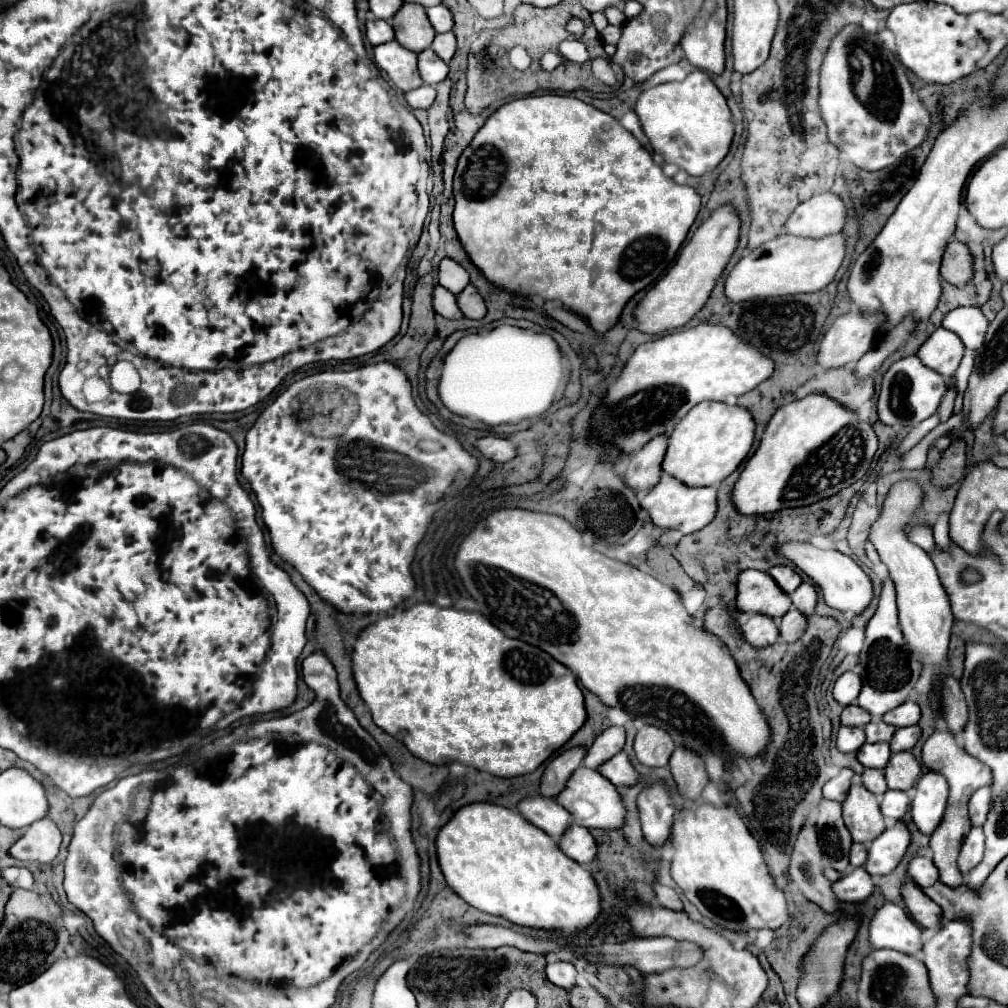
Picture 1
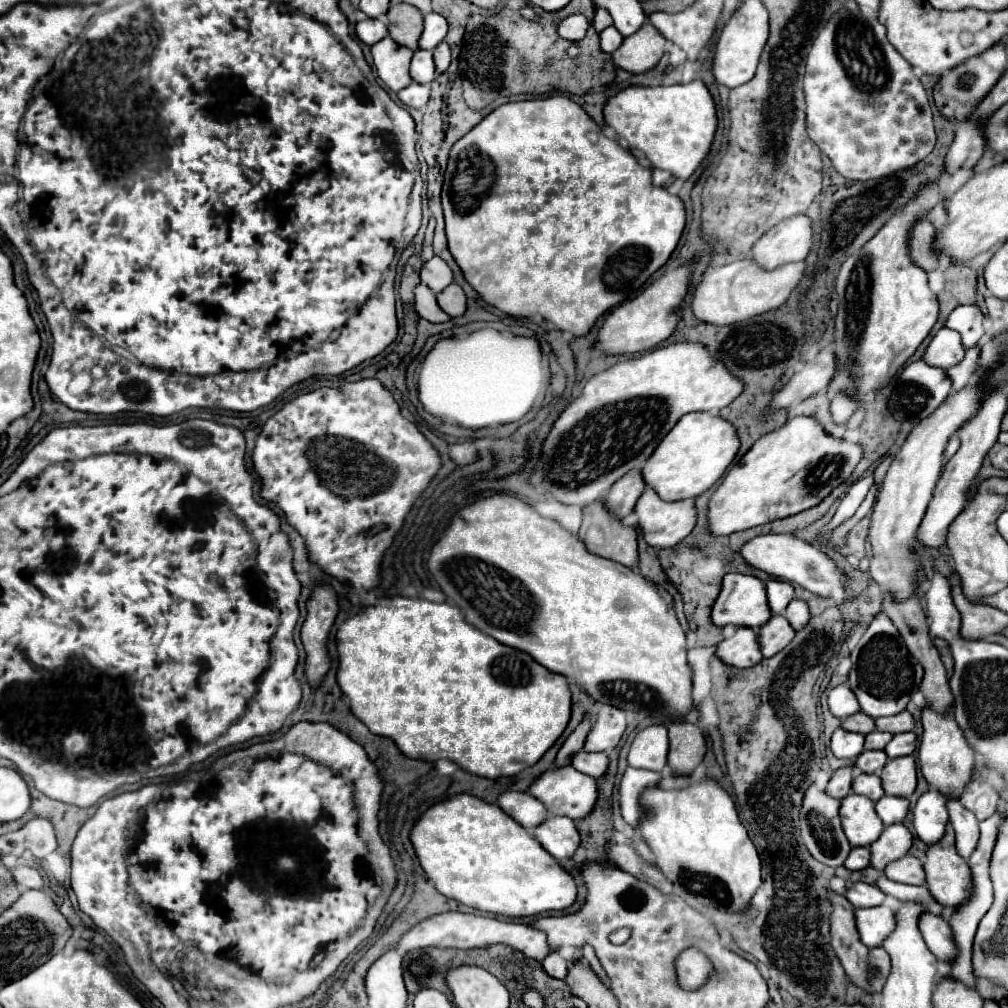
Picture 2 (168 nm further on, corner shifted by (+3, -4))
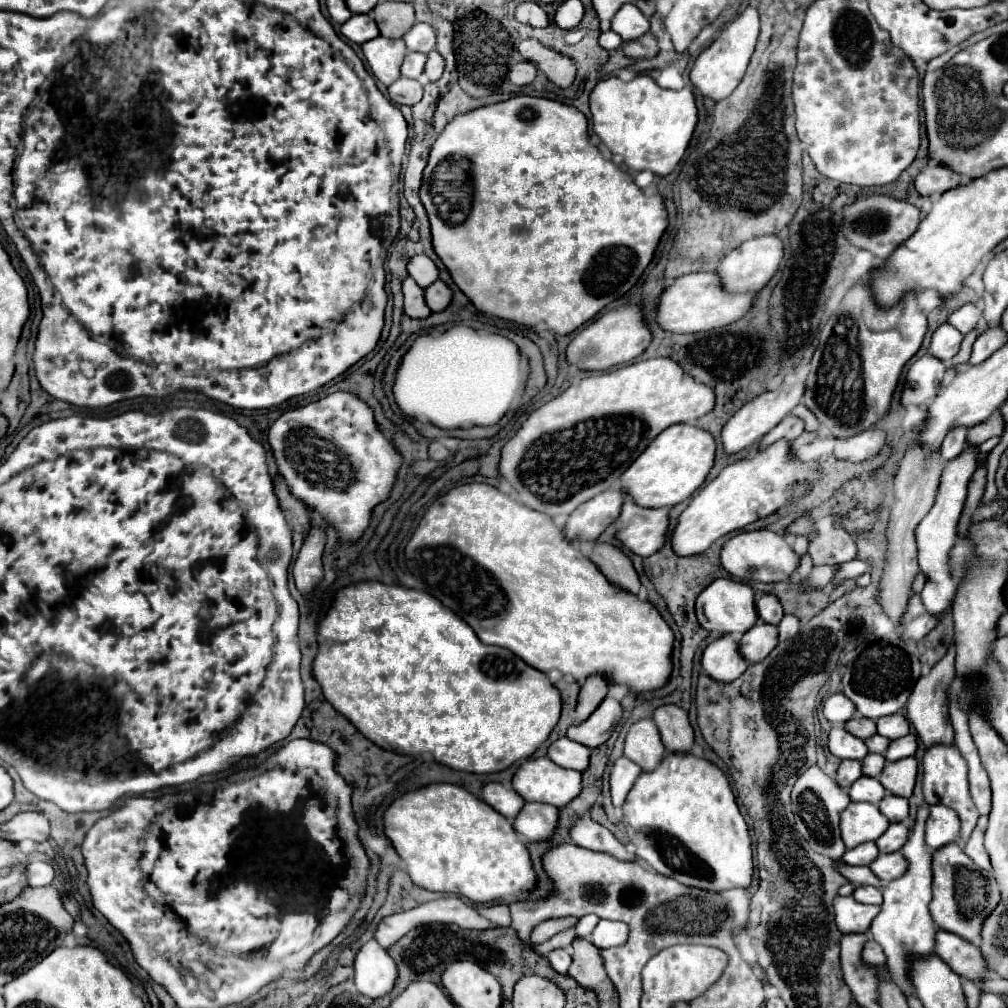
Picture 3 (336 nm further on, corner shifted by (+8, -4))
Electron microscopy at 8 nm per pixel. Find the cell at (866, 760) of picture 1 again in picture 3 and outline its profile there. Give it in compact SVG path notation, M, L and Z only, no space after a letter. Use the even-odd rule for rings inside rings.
M867 753L865 759L861 761L861 765L863 765L861 767L863 775L867 775L867 777L879 777L879 771L885 765L885 757L883 755L875 755L875 753Z

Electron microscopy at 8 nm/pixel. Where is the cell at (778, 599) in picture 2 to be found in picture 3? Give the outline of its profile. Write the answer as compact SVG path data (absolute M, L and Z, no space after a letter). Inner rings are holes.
M765 593L757 599L757 613L761 617L761 621L767 621L771 625L779 625L781 617L783 617L783 607L777 595L773 593Z

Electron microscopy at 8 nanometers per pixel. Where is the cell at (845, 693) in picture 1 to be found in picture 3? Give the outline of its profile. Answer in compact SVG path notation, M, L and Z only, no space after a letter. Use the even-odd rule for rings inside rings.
M833 693L823 703L823 713L831 723L845 723L845 721L849 721L853 717L855 705L843 693Z

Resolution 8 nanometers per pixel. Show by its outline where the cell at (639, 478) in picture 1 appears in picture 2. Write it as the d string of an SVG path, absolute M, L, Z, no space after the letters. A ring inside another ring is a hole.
M630 471L624 475L624 479L618 479L614 487L608 491L606 497L602 497L602 503L608 505L610 513L616 513L616 519L624 519L632 513L636 499L642 495L646 483L638 471Z

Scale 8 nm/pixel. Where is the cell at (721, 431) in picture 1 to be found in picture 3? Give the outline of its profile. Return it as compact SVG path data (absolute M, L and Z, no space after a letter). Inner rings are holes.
M689 423L671 425L621 475L621 485L641 507L673 507L689 499L705 483L705 477L715 465L715 451L717 445L709 431Z

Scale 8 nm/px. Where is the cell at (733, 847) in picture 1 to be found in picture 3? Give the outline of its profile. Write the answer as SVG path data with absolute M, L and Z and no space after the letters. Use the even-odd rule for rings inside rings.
M667 755L657 769L645 771L635 781L623 805L623 825L629 841L637 847L637 857L651 865L657 873L681 881L687 887L697 887L721 893L735 887L751 887L753 859L747 823L737 809L735 797L723 771L703 757Z

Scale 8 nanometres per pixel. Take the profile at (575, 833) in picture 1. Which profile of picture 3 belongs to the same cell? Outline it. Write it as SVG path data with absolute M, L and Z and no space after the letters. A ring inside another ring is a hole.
M527 803L515 817L513 827L527 843L553 839L559 823L559 809L547 803Z

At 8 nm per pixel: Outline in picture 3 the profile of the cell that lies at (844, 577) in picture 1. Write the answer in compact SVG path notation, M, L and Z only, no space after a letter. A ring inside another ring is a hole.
M769 529L761 531L747 531L747 533L737 533L731 537L723 549L721 549L721 565L735 577L741 579L757 579L763 583L777 583L777 581L787 581L801 565L801 557L793 551L791 543L779 533L773 533Z

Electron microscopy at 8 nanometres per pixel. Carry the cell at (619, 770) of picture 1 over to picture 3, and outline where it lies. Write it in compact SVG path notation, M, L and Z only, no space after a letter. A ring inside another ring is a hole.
M561 737L557 739L549 751L547 751L547 757L565 767L565 769L575 769L575 771L585 771L589 767L589 757L591 757L591 751L567 737Z

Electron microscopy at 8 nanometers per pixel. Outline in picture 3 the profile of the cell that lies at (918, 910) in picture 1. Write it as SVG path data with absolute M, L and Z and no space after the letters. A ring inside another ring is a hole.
M939 929L935 935L935 955L965 979L979 981L987 973L979 949L973 943L959 939L959 935L951 935Z

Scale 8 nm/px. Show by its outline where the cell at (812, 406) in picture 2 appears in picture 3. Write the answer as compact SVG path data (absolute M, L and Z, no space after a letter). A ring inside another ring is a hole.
M787 415L777 427L773 427L763 439L761 439L761 449L765 449L767 445L779 441L779 439L797 439L801 433L805 431L805 421L795 417L795 415Z

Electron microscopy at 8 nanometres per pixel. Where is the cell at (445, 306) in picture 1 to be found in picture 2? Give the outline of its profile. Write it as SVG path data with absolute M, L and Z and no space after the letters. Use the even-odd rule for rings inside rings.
M422 283L414 289L414 309L416 309L416 313L418 313L422 319L426 319L426 321L430 321L430 323L444 323L444 321L450 319L450 315L446 315L446 313L438 307L436 295L434 295L426 285L422 285Z

